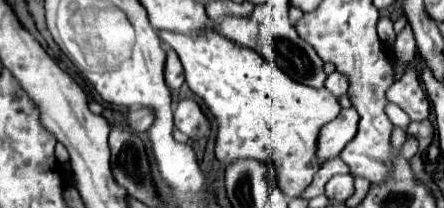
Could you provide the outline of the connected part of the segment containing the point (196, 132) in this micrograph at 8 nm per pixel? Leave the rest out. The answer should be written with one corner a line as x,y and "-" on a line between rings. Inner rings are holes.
193,99
179,101
175,109
175,127
191,139
203,139
211,133
209,119
203,115
201,107

